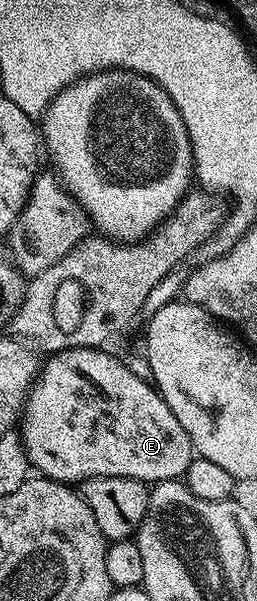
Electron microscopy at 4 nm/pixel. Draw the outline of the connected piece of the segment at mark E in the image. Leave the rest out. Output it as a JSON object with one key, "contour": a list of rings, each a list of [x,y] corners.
{"contour":[[[69,346],[66,350],[55,351],[51,355],[53,358],[39,367],[39,373],[31,385],[31,390],[28,391],[22,417],[18,422],[18,433],[24,441],[24,451],[28,457],[29,467],[37,475],[53,478],[56,482],[65,484],[83,484],[86,479],[98,476],[126,476],[145,484],[183,479],[186,468],[192,463],[194,457],[192,441],[190,436],[186,436],[186,428],[182,428],[182,424],[178,424],[178,416],[174,416],[174,412],[170,412],[166,400],[152,382],[138,380],[138,376],[134,376],[134,372],[130,372],[127,361],[119,362],[114,355],[107,354],[106,351],[107,349],[94,346]]]}

